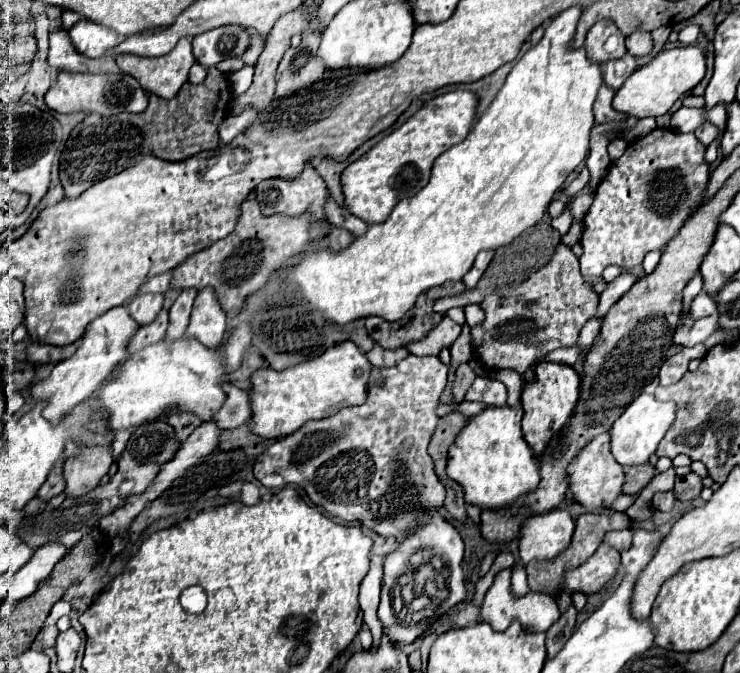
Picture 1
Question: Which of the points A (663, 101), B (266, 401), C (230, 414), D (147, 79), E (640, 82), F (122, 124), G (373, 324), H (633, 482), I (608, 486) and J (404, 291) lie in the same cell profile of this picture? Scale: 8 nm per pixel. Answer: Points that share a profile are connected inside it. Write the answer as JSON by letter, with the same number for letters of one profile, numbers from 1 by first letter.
{"A":1,"B":2,"C":3,"D":4,"E":1,"F":5,"G":6,"H":7,"I":8,"J":9}

